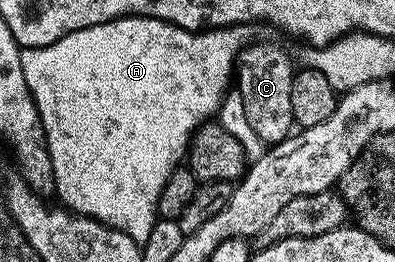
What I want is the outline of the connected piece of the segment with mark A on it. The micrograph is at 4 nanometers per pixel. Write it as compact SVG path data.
M120 16L117 20L87 26L73 36L62 36L43 48L22 48L20 66L24 66L24 80L28 82L28 88L32 90L38 107L42 129L46 135L46 145L52 158L56 196L62 199L59 201L70 211L98 220L102 224L107 224L109 228L126 232L128 238L132 238L140 246L145 244L148 234L152 234L152 226L158 216L160 190L164 190L168 174L172 174L172 170L183 163L194 131L201 124L207 123L221 106L235 75L238 55L251 43L250 30L245 24L236 24L229 28L189 32L188 29L170 24L167 20L157 20L155 16Z

